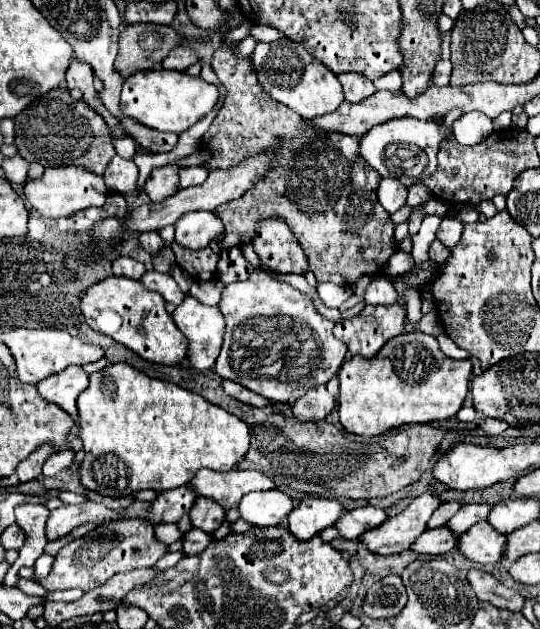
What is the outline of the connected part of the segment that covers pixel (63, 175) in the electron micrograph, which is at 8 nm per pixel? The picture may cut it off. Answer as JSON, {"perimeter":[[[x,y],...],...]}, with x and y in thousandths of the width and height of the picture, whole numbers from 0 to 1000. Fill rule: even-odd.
{"perimeter":[[[152,264],[85,267],[74,283],[52,283],[41,296],[41,305],[48,312],[48,321],[85,347],[126,347],[144,334],[167,328],[189,328],[196,321],[193,283],[156,270]]]}

